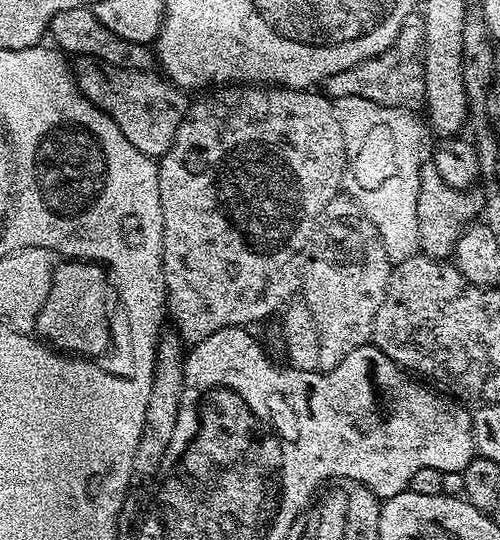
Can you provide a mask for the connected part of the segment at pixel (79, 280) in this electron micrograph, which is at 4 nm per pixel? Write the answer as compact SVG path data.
M60 260L52 268L49 299L45 299L41 315L37 315L35 333L51 348L86 359L89 354L99 353L99 349L107 345L107 304L112 299L113 285L108 270L102 264Z

